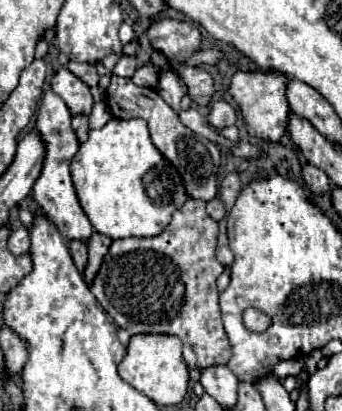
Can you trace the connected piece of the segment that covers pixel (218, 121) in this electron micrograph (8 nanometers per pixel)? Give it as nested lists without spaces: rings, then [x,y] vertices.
[[[216,101],[216,103],[212,105],[212,109],[210,109],[210,113],[208,113],[206,119],[208,119],[208,123],[210,123],[214,129],[222,131],[224,127],[236,123],[236,109],[234,109],[230,103],[226,103],[226,101]]]

